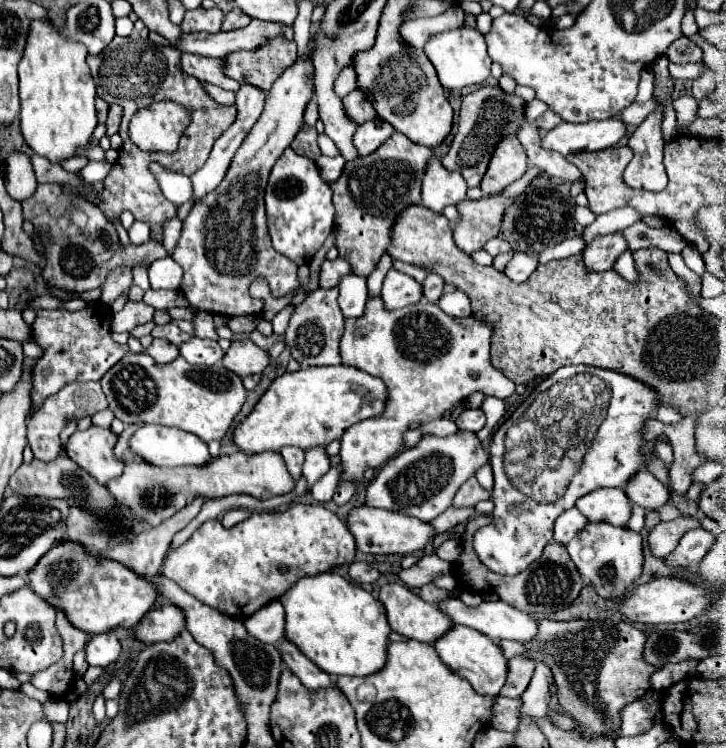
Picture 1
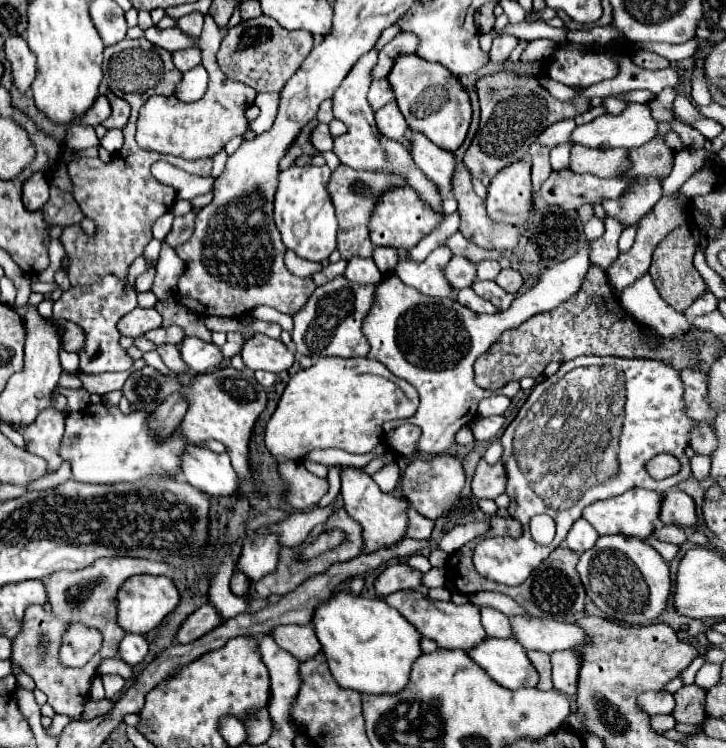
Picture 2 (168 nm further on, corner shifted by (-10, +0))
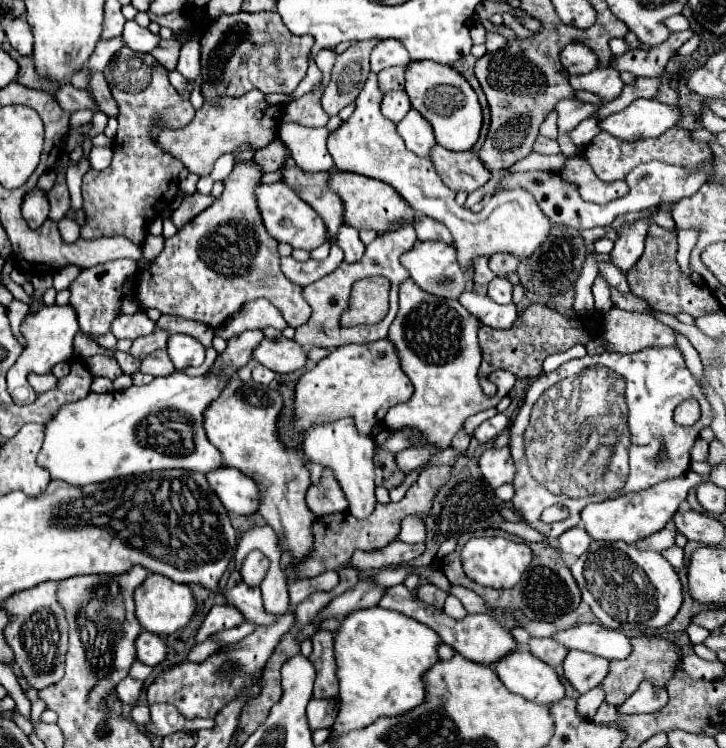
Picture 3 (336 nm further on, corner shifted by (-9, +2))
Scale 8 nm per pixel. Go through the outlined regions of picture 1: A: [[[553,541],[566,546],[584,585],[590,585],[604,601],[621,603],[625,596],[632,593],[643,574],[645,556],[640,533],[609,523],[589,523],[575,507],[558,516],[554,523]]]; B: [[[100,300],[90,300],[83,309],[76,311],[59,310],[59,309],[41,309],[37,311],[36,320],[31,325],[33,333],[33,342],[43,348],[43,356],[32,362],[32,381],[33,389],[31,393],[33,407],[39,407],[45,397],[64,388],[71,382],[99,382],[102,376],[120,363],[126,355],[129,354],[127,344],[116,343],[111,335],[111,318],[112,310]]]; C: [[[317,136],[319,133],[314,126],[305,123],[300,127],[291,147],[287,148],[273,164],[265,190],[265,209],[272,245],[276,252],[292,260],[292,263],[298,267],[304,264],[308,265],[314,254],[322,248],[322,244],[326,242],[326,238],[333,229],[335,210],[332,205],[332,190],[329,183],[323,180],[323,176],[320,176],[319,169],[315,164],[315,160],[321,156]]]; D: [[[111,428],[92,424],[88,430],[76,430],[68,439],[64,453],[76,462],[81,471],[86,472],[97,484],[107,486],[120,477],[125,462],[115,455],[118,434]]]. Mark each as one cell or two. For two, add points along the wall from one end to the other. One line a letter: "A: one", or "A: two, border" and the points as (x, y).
A: two, border (588, 522), (578, 534), (565, 545)
B: one
C: two, border (291, 147), (293, 151), (306, 155), (314, 161)
D: one

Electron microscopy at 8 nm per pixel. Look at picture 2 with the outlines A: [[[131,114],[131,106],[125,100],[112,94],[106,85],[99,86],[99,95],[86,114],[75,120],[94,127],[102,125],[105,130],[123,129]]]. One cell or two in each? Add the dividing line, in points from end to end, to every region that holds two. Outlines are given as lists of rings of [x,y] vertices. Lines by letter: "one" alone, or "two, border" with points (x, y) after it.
A: two, border (99, 93), (103, 92), (106, 95), (110, 107), (110, 115), (100, 124)

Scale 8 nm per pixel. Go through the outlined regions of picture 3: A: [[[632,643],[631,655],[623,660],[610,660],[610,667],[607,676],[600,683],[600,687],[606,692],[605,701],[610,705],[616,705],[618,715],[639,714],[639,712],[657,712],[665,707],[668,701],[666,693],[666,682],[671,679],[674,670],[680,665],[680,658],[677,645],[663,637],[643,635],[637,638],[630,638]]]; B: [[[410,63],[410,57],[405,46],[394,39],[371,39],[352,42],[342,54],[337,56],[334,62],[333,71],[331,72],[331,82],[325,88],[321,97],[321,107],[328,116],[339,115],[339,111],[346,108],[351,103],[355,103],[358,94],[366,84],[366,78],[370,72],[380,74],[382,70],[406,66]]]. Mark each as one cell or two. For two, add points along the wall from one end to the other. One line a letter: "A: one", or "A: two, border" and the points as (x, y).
A: two, border (663, 687), (655, 685), (648, 679), (644, 679), (624, 700), (616, 705)
B: two, border (378, 39), (369, 54), (370, 71)

